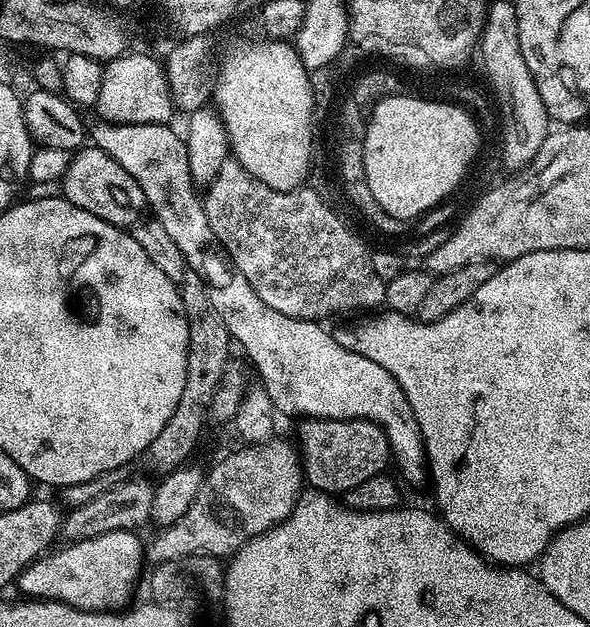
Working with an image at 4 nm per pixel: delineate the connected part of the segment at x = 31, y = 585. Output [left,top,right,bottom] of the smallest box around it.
[17,531,145,611]

